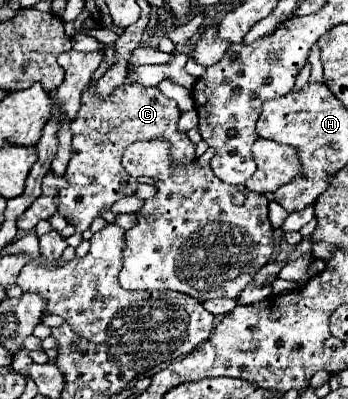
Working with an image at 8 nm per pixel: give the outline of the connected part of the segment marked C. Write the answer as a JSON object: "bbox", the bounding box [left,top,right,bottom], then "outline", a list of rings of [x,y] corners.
{"bbox":[59,79,195,233],"outline":[[[125,79],[123,85],[115,87],[109,97],[101,99],[97,93],[97,83],[91,83],[83,91],[83,105],[77,117],[71,121],[71,161],[65,171],[69,187],[59,193],[59,215],[75,225],[79,233],[87,231],[91,221],[97,219],[105,209],[127,195],[133,195],[137,181],[127,175],[121,165],[121,155],[127,145],[143,139],[167,139],[173,143],[171,153],[179,163],[191,163],[195,159],[195,145],[191,139],[177,129],[179,107],[173,99],[165,97],[159,87],[143,87],[135,81]]]}

